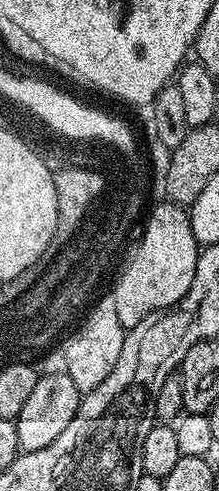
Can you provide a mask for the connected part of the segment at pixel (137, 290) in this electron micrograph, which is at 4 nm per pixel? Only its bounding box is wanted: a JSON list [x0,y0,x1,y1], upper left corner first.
[112,201,200,329]

